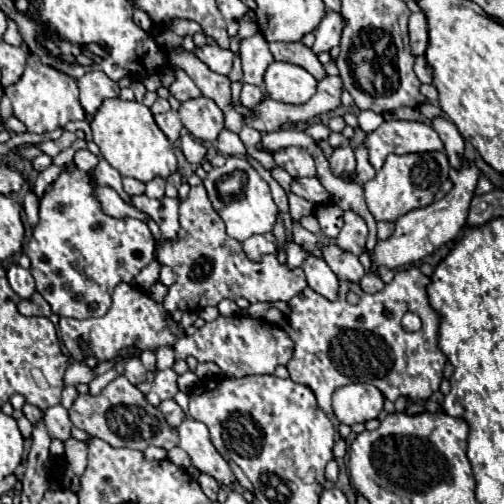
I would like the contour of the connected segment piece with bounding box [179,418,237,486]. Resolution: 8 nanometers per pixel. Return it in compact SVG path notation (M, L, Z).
M191 418L183 420L183 424L179 426L179 438L181 438L181 448L189 454L193 466L199 472L213 476L223 486L231 486L233 482L237 482L227 460L211 444L209 430L205 424L195 422Z

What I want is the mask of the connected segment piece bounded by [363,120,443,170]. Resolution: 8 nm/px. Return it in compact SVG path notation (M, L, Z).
M389 120L383 122L377 130L365 136L365 148L369 152L369 162L379 170L387 154L409 154L409 152L427 152L443 150L443 142L433 128L425 122L407 122L407 120Z

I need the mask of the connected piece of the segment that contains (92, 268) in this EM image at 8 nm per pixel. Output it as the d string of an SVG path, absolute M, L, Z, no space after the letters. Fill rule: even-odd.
M67 164L65 168L67 168L67 172L63 172L63 174L55 180L53 190L47 192L47 194L43 196L41 204L39 204L39 222L37 222L37 226L35 226L35 230L33 230L33 236L31 236L29 244L27 244L27 256L29 256L29 260L31 260L31 274L33 274L33 278L35 278L37 292L49 302L51 310L53 310L57 316L69 316L69 318L85 320L85 318L93 318L93 316L103 316L103 314L111 308L113 288L115 288L119 282L133 282L133 278L151 262L153 250L155 250L155 240L153 240L153 236L151 236L151 232L149 232L149 228L147 228L145 222L139 222L139 220L135 220L135 218L121 218L121 220L117 220L117 218L107 218L107 214L103 214L103 212L99 210L99 202L95 202L95 198L93 198L93 194L91 194L91 190L93 190L93 186L95 186L95 178L91 176L91 172L77 170L73 164Z

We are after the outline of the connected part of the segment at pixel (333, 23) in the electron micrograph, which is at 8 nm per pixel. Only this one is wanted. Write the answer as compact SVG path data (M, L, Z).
M327 12L327 16L321 20L321 24L317 26L315 34L315 44L313 44L313 52L329 52L333 46L339 44L341 38L341 30L343 30L343 18L339 12Z

